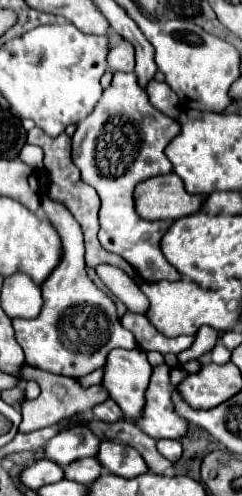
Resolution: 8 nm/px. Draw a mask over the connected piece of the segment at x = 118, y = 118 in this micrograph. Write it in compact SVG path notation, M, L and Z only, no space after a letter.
M116 73L112 77L110 87L106 87L102 91L102 97L96 105L96 109L78 123L76 133L72 137L74 145L72 145L72 159L76 163L76 167L82 171L82 181L92 185L98 195L100 195L100 233L98 239L102 243L104 249L108 249L110 253L116 253L120 257L124 257L140 275L144 281L152 283L152 281L178 281L180 273L166 261L166 257L160 251L160 239L166 233L166 229L170 227L172 221L144 221L136 215L134 211L134 187L136 183L154 177L154 175L166 175L172 171L172 163L168 161L168 157L164 155L164 147L170 143L170 139L174 139L180 133L180 123L168 115L164 115L162 111L158 111L156 107L152 107L152 103L148 101L148 95L144 89L140 89L140 83L136 79L136 73Z

